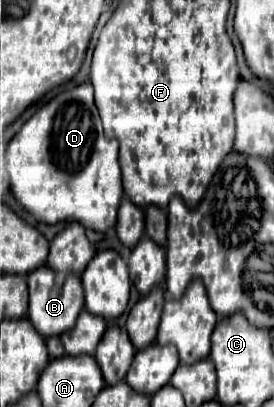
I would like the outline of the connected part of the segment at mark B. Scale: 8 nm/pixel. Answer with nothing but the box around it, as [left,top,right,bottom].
[27,265,83,337]

